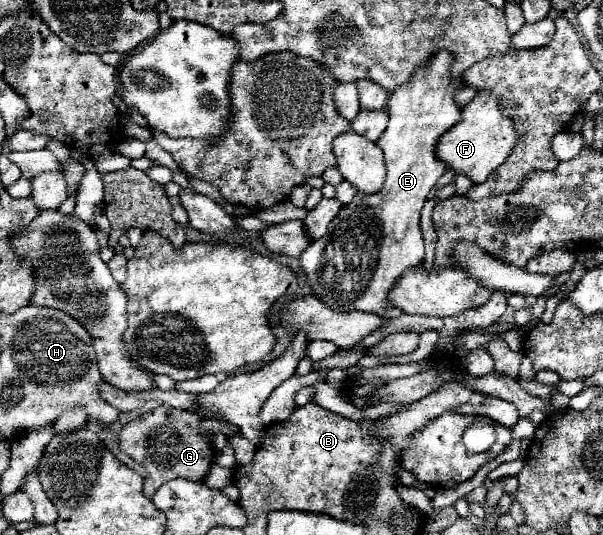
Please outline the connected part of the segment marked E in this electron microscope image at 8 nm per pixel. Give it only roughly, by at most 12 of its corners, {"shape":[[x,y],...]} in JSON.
{"shape":[[455,55],[389,95],[377,195],[357,193],[299,257],[331,309],[389,319],[423,261],[419,211],[463,117]]}

